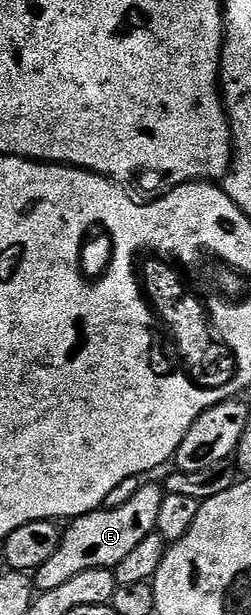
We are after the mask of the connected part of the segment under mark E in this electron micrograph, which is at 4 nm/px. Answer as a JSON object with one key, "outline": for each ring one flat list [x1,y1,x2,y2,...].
{"outline":[[159,484,144,485,125,505,120,505,117,509,101,507,92,513,83,513,80,517,75,518,69,524,72,526,63,530,58,543,58,551,54,551,54,555,50,555,50,559,46,559,46,563,42,563,42,567,35,570,35,588,41,593,54,591,54,587,62,587,62,583,70,583,70,579,74,579,74,575,82,575,82,571,94,571,95,569,115,570,116,565,122,563,122,559,126,559,126,555,130,555,130,551,134,551,134,547,138,547,138,543,142,543,142,539,146,539,146,535,156,532,158,510,162,508,162,499,165,495,163,488]]}

